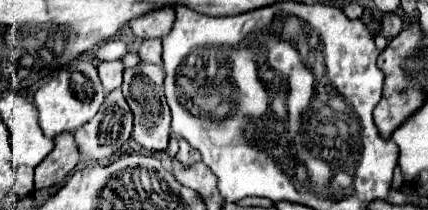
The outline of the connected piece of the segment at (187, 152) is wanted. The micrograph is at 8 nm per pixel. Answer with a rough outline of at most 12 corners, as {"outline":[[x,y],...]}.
{"outline":[[179,140],[175,160],[183,166],[201,162],[199,152],[185,140]]}

